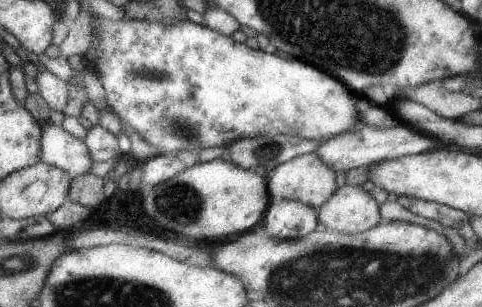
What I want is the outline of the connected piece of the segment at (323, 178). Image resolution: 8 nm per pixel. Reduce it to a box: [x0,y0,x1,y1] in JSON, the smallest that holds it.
[265,153,337,210]

